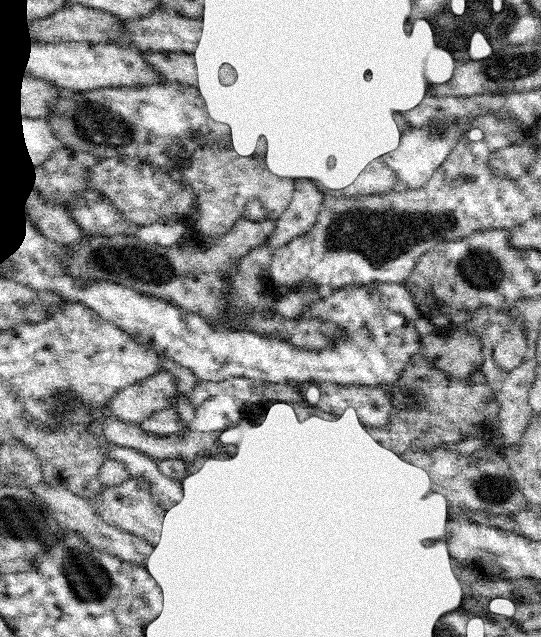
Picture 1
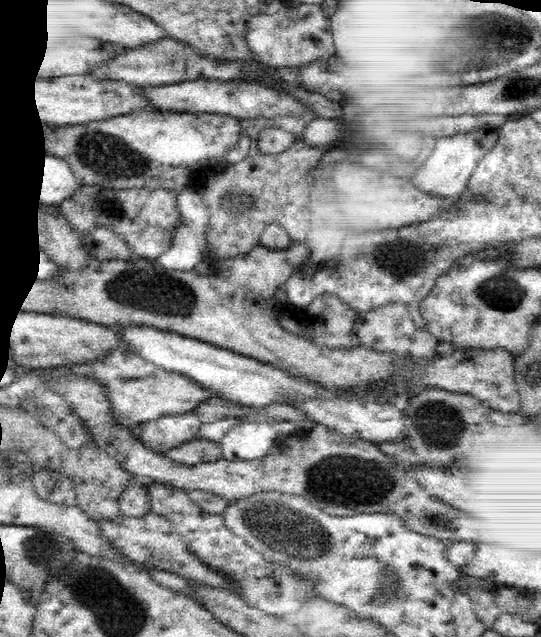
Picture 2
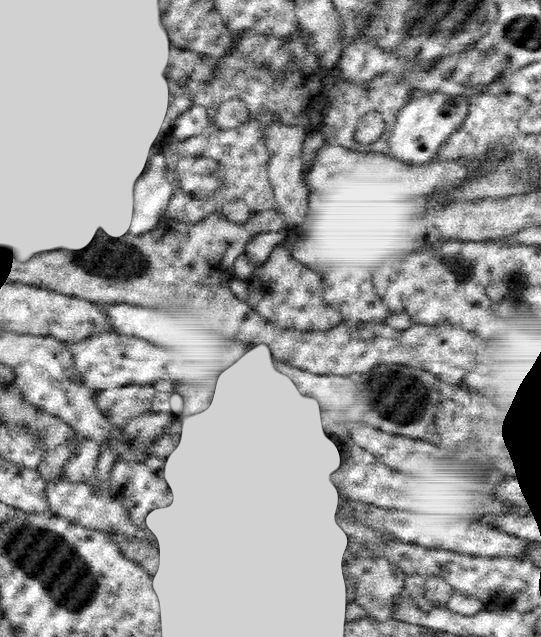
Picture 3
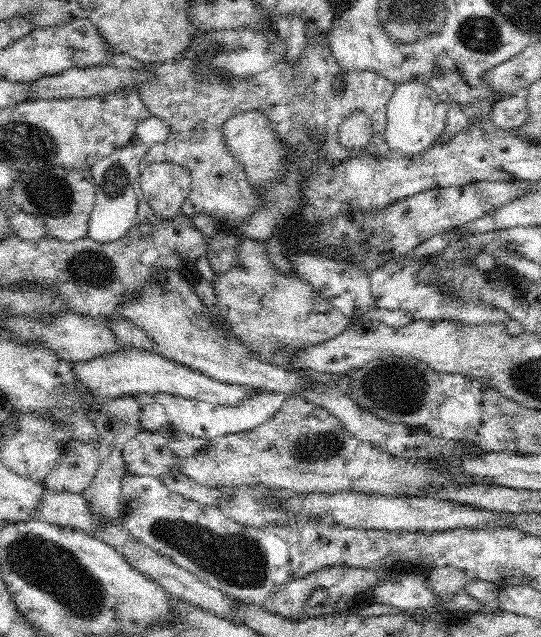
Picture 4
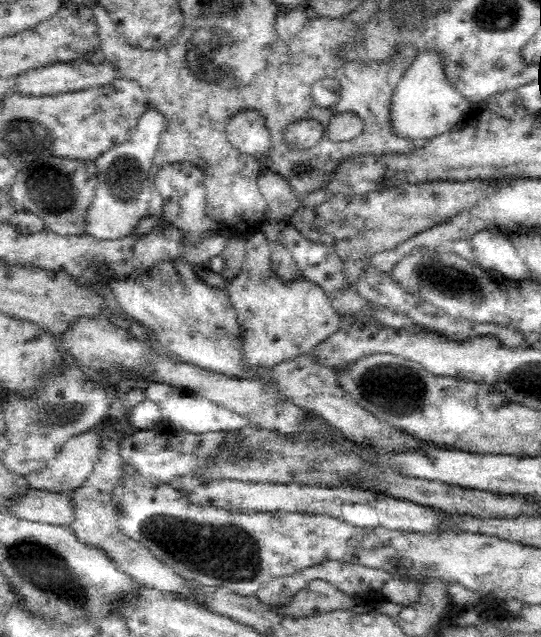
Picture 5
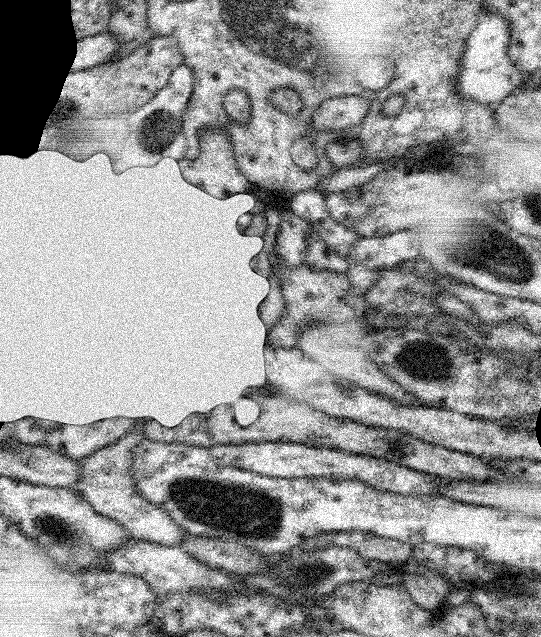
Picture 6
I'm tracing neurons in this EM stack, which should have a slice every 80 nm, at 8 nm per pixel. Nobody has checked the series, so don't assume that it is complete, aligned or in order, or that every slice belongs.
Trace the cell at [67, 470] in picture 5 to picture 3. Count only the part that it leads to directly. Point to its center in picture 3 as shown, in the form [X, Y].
[83, 465]

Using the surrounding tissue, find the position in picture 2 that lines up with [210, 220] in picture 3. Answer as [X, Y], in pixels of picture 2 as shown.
[249, 249]

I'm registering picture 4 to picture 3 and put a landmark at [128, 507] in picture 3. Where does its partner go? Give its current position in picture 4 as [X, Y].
[139, 518]

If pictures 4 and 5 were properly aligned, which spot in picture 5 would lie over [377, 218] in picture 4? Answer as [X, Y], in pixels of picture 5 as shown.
[365, 206]

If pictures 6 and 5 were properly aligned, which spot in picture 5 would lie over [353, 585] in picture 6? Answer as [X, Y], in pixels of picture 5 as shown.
[331, 620]

